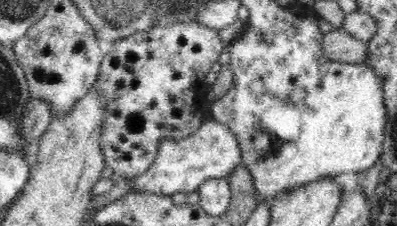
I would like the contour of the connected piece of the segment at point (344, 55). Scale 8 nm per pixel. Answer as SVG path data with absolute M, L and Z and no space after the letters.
M333 29L325 34L321 48L327 58L337 63L359 64L367 60L367 41L353 39L342 29Z

